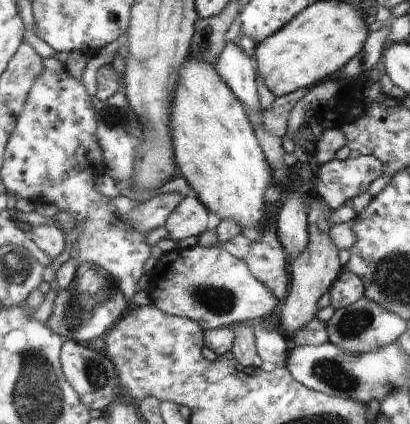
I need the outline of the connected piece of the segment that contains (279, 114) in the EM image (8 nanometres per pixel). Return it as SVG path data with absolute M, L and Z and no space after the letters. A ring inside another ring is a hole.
M303 88L289 95L276 97L272 107L263 111L262 121L264 121L264 129L268 129L274 135L283 138L287 132L290 112L308 91L308 88Z

